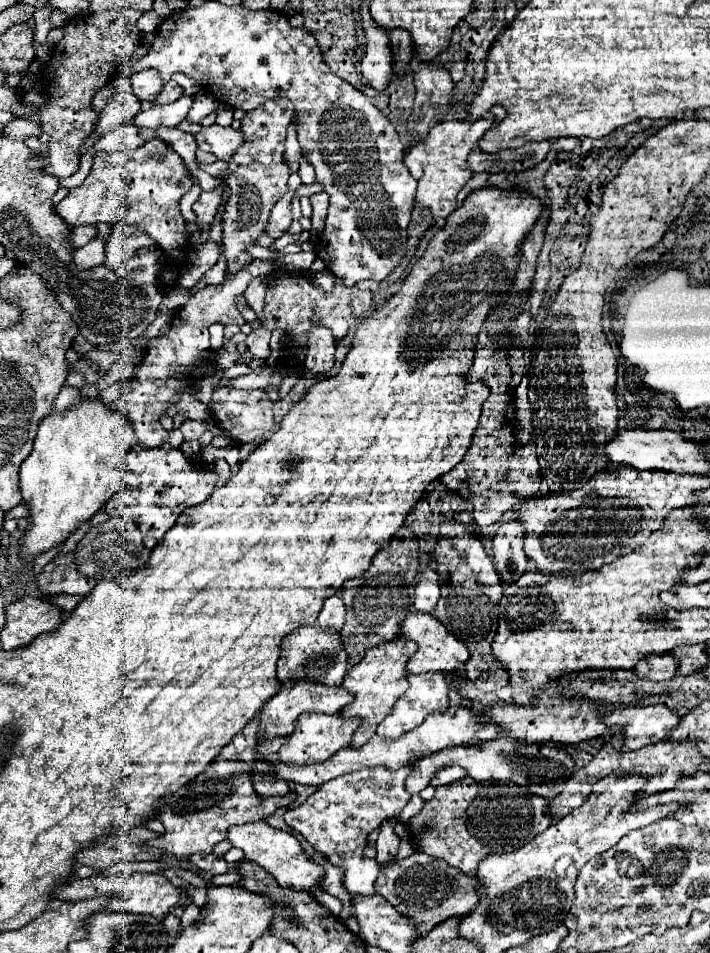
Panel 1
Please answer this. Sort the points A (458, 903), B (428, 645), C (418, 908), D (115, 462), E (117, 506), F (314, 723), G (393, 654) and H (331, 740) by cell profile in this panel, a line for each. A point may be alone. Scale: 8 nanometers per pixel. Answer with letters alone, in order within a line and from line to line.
A C
B
D
E
F H
G

